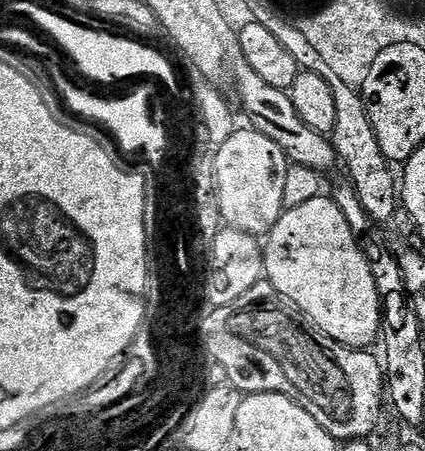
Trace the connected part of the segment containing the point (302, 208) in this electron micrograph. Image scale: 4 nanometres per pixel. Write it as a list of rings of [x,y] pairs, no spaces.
[[[320,197],[313,201],[305,201],[305,205],[297,205],[297,209],[284,210],[283,215],[277,221],[277,225],[273,225],[265,236],[265,242],[263,243],[263,274],[266,282],[271,283],[273,289],[277,289],[277,293],[281,293],[289,301],[293,301],[293,305],[297,305],[302,309],[304,315],[308,315],[316,327],[320,327],[329,337],[333,337],[333,341],[343,343],[346,347],[367,349],[372,346],[370,343],[374,339],[376,341],[380,338],[383,326],[383,305],[379,300],[378,287],[374,284],[370,263],[363,255],[360,240],[357,238],[353,228],[351,228],[349,221],[346,220],[345,213],[342,212],[331,197]]]

